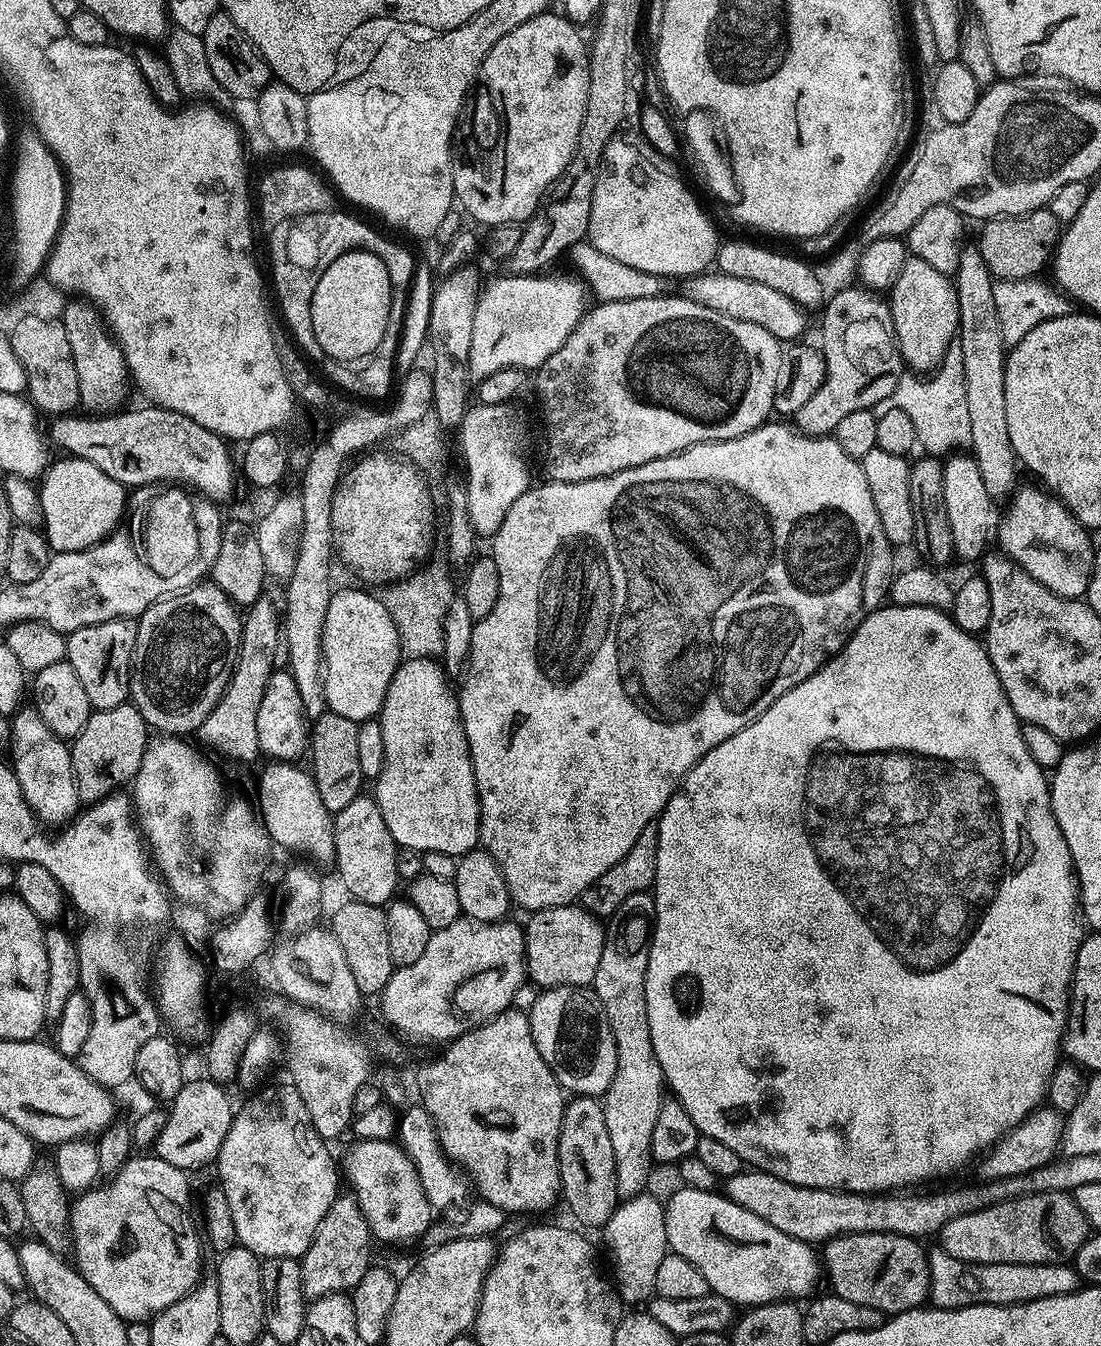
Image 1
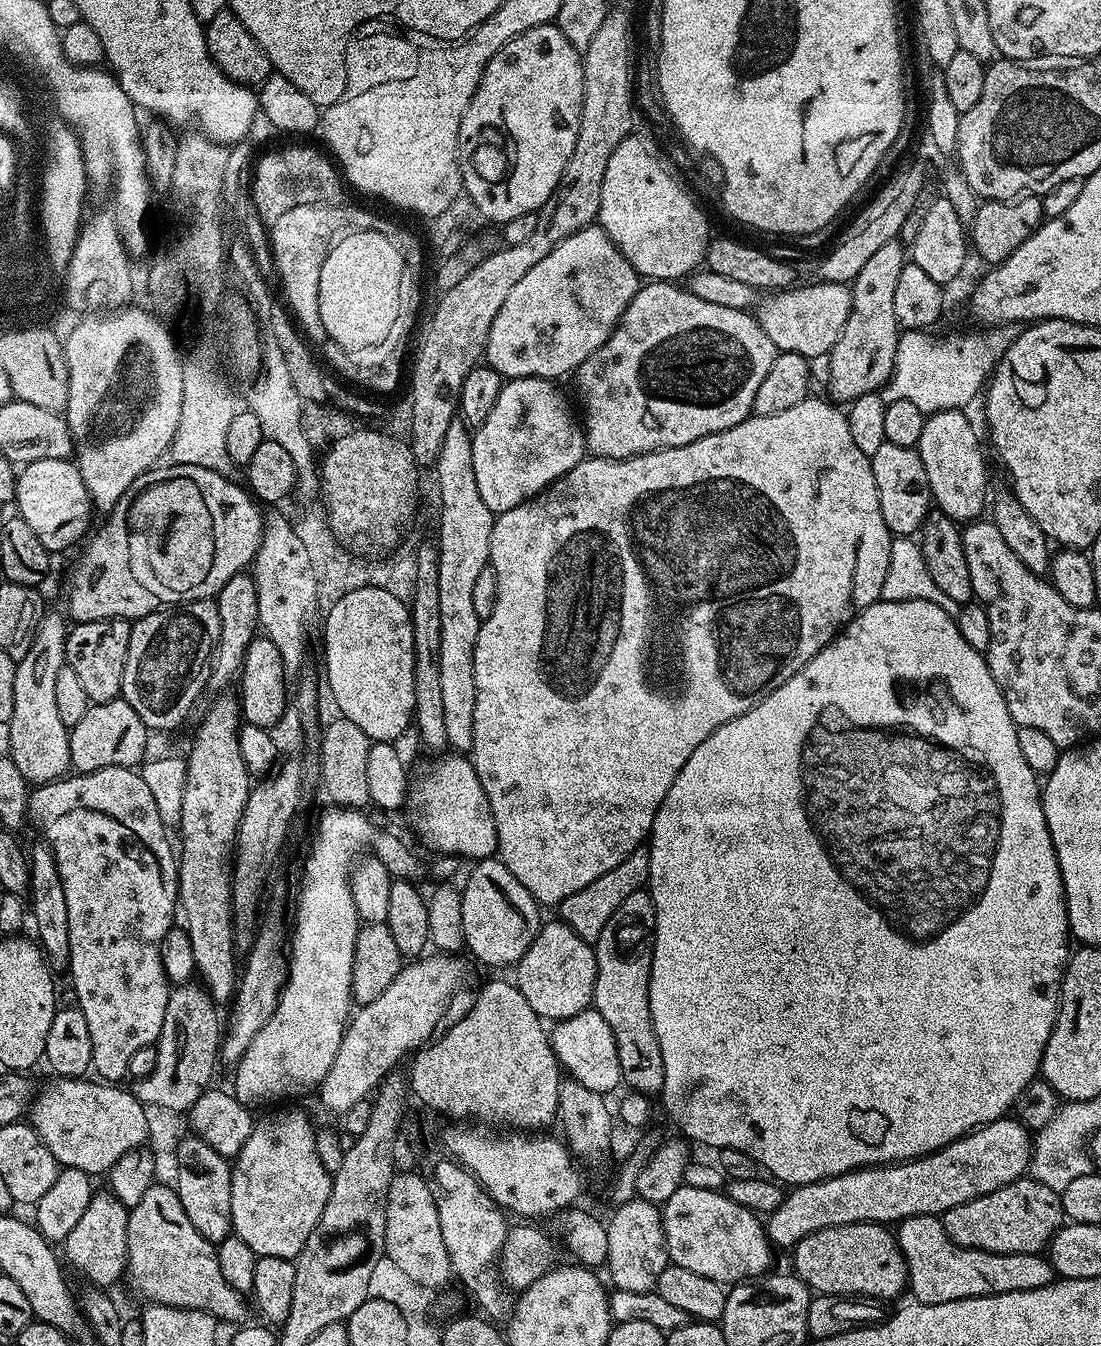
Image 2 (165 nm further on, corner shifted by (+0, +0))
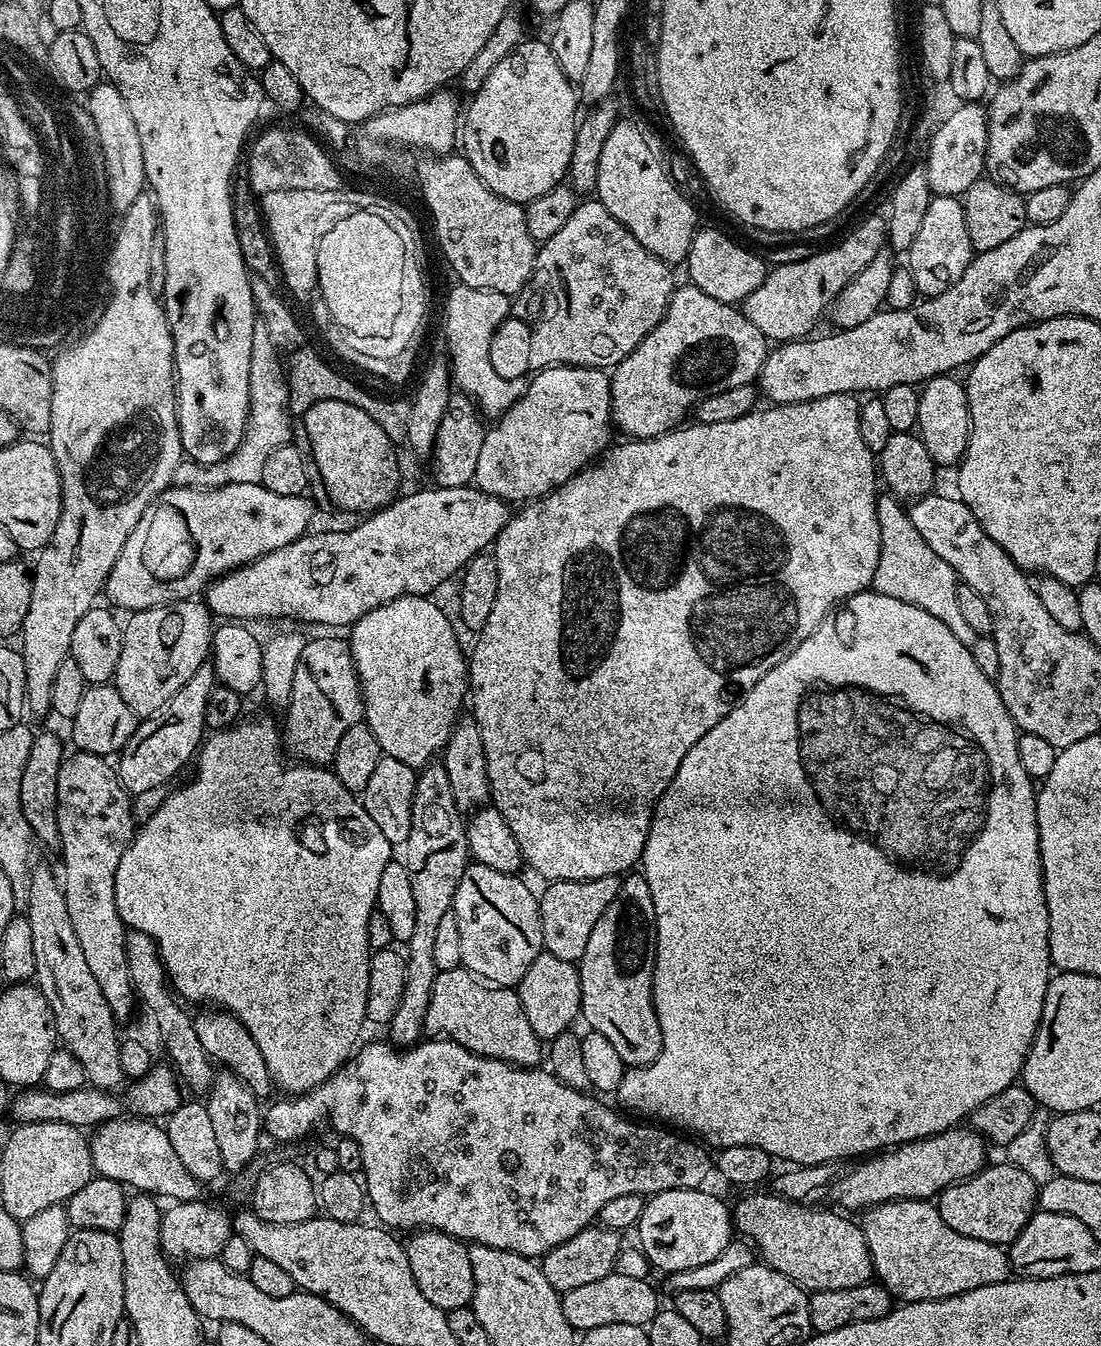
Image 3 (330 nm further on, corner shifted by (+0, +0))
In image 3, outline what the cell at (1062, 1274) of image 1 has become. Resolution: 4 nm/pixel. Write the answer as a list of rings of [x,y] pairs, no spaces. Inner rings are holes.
[[[891,1200],[867,1209],[863,1216],[859,1226],[870,1250],[875,1279],[897,1301],[913,1304],[923,1300],[941,1300],[1009,1279],[1007,1251],[1001,1245],[966,1238],[966,1234],[950,1230],[950,1226],[942,1222],[942,1214],[935,1203]]]

